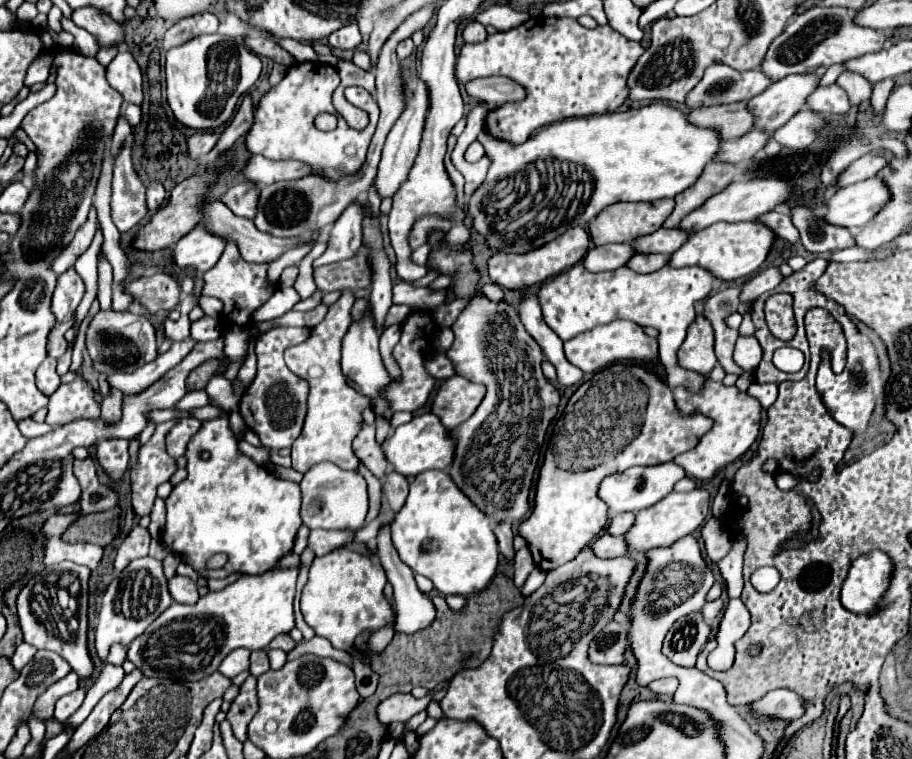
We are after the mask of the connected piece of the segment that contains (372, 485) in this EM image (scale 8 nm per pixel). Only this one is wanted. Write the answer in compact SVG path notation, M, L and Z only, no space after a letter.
M359 464L358 472L367 482L369 496L369 510L365 519L365 524L374 520L381 509L382 485L380 481L362 464Z

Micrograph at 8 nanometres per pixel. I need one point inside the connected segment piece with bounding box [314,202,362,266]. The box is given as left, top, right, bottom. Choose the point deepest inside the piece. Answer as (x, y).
(345, 240)

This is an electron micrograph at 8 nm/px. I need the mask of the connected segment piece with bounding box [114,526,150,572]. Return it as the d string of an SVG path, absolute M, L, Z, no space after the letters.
M134 526L118 548L118 554L116 554L116 560L114 560L114 572L122 572L132 560L146 556L148 544L150 544L148 530L142 528L142 526Z

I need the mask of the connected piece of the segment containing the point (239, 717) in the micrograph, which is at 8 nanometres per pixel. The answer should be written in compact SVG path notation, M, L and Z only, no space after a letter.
M248 676L240 686L240 694L234 698L226 714L226 720L232 724L234 736L238 736L238 740L242 742L246 740L246 728L258 710L258 698L254 692L256 692L256 678Z

